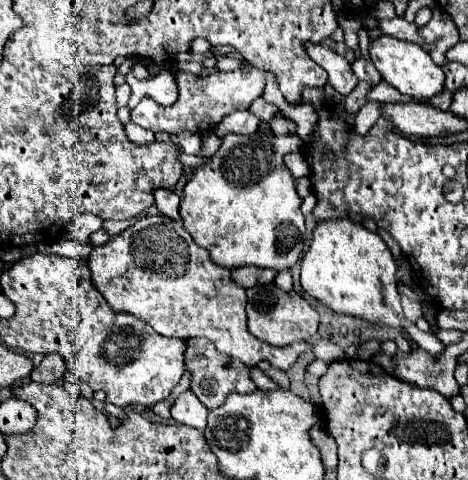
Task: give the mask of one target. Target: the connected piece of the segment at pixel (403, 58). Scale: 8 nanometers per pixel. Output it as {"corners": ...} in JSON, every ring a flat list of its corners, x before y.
{"corners":[[380,35,370,45,370,59,378,69,378,73,382,75,382,79,388,85,396,87,400,93,406,93,412,97,434,97,436,93,442,91,442,83,444,83,442,67,438,67,432,61,432,57,416,43,394,39,390,35]]}

